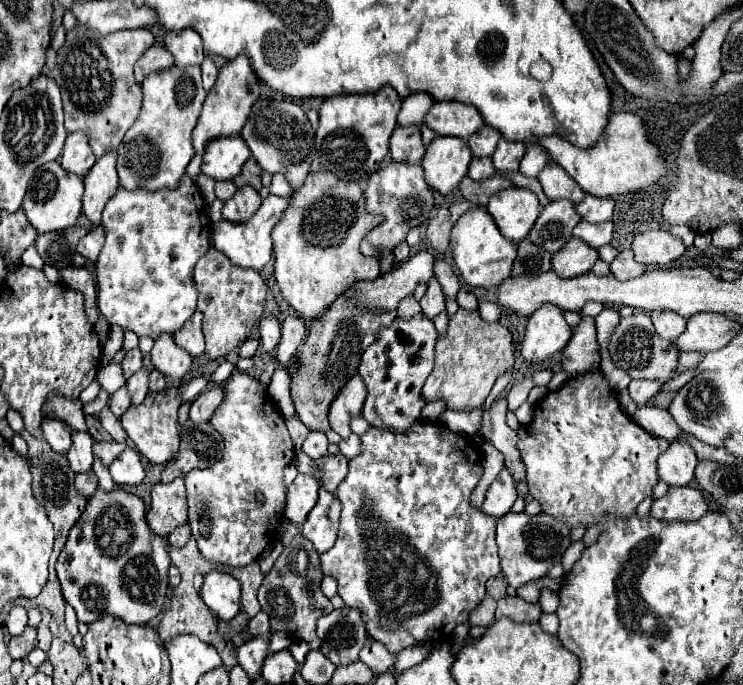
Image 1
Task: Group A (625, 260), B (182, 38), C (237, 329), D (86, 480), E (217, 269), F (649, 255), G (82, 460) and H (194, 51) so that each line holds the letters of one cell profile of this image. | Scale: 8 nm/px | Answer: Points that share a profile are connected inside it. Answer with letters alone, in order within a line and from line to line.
A
B H
C E
D
F
G

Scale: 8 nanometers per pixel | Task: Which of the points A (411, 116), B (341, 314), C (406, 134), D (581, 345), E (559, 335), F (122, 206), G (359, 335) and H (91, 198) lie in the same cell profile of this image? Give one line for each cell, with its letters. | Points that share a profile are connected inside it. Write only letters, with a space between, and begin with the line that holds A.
A
B G
C
D
E
F
H

